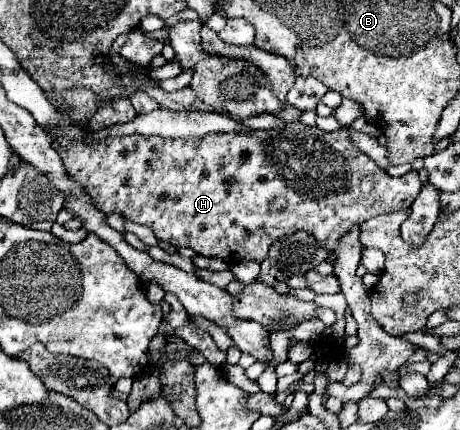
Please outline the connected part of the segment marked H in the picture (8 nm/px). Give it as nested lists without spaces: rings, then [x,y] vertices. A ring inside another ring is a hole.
[[[291,122],[291,124],[285,124],[283,128],[279,130],[257,130],[253,134],[237,134],[237,132],[217,132],[217,134],[207,134],[201,138],[161,138],[161,136],[139,136],[139,134],[131,134],[131,136],[119,136],[119,138],[105,138],[105,140],[93,140],[93,146],[81,146],[81,142],[69,142],[69,140],[55,140],[53,142],[53,148],[59,152],[59,156],[63,158],[65,166],[67,166],[67,172],[69,176],[73,176],[75,180],[79,180],[87,194],[91,196],[93,204],[105,212],[105,214],[119,214],[123,218],[129,218],[131,222],[137,222],[137,224],[145,224],[149,226],[155,236],[159,240],[165,240],[169,244],[175,244],[177,248],[183,248],[183,246],[189,246],[193,248],[197,254],[209,258],[219,258],[225,263],[231,265],[237,260],[257,260],[261,262],[265,256],[267,256],[267,250],[269,246],[283,238],[285,234],[293,234],[295,230],[307,230],[309,234],[313,234],[319,242],[319,246],[327,248],[331,254],[333,250],[337,248],[339,244],[339,238],[343,234],[347,234],[351,230],[353,224],[363,224],[365,220],[369,218],[375,218],[379,214],[385,214],[385,212],[395,212],[395,210],[409,210],[411,204],[415,202],[417,194],[421,192],[421,182],[419,182],[419,176],[417,172],[409,172],[401,178],[393,178],[389,174],[385,174],[369,156],[365,156],[363,152],[359,152],[351,140],[349,140],[349,132],[345,128],[337,130],[337,132],[323,132],[319,130],[317,126],[305,126],[301,122]],[[265,152],[279,152],[279,160],[271,162],[271,158],[265,154]]]

